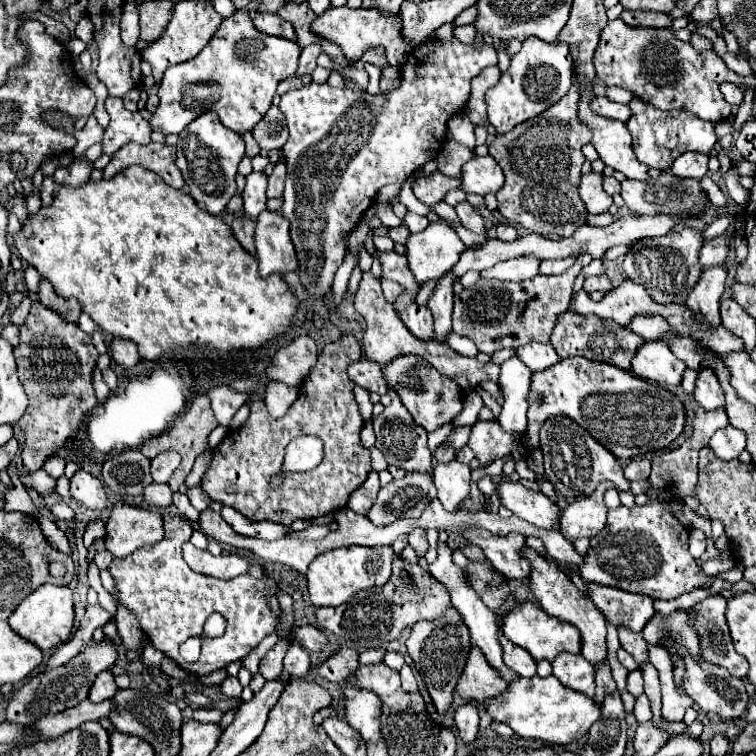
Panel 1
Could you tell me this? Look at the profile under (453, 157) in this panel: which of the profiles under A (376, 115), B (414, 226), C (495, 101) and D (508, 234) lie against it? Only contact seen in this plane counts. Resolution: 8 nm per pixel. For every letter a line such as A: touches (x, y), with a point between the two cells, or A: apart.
A: touches (440, 146)
B: apart
C: apart
D: apart

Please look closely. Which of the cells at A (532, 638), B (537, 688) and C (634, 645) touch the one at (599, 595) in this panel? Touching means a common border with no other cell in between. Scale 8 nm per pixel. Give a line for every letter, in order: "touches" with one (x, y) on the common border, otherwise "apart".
A: apart
B: apart
C: touches (629, 629)

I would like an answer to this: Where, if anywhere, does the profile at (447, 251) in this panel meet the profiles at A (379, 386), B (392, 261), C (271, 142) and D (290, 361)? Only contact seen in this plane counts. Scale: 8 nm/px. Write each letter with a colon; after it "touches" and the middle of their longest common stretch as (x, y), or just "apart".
A: apart
B: touches (410, 271)
C: apart
D: apart

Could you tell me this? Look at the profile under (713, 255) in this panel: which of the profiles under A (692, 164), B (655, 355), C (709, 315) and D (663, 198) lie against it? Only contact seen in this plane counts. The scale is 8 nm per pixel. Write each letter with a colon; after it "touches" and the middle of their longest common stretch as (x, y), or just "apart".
A: apart
B: apart
C: touches (714, 265)
D: apart

